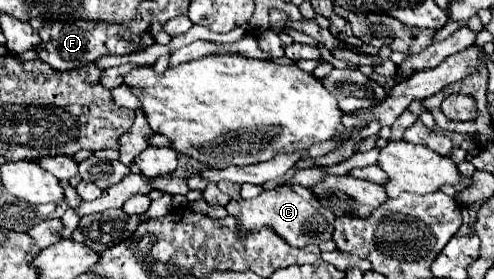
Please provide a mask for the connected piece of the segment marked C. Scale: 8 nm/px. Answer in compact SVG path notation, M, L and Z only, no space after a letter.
M281 186L273 190L263 190L257 198L229 202L227 212L239 220L241 236L245 232L257 232L259 228L271 228L293 248L305 248L309 244L321 244L331 240L335 216L319 204L311 190L305 186Z

